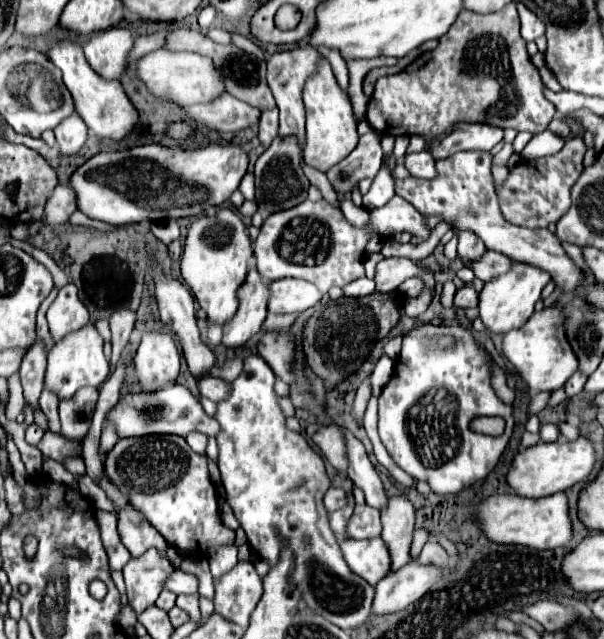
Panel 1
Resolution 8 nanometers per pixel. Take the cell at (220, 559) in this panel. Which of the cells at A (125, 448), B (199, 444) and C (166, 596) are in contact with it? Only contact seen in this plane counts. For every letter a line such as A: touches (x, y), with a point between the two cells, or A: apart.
A: touches (221, 546)
B: apart
C: apart

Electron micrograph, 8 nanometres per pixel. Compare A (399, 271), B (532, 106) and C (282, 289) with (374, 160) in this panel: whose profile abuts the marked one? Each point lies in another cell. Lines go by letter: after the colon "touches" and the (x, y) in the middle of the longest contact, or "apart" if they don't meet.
A: apart
B: touches (379, 133)
C: apart

